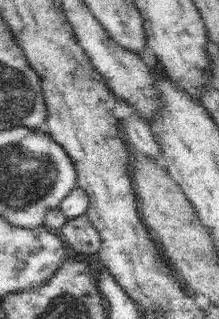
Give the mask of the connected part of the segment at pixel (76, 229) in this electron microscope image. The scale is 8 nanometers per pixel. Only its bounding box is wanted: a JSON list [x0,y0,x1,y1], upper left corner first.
[62,214,103,256]

